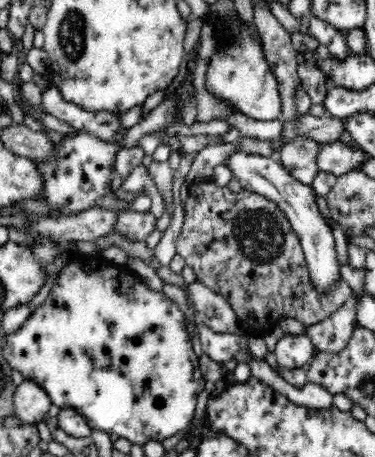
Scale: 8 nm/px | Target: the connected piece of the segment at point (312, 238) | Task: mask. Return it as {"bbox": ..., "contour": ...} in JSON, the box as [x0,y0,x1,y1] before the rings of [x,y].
{"bbox":[222,151,342,294],"contour":[[[235,151],[222,164],[229,168],[232,177],[242,188],[263,195],[279,205],[300,239],[307,265],[307,275],[309,275],[313,289],[321,294],[332,294],[342,282],[341,264],[336,256],[332,226],[324,218],[324,214],[317,205],[316,194],[310,185],[301,184],[295,180],[275,157]]]}

